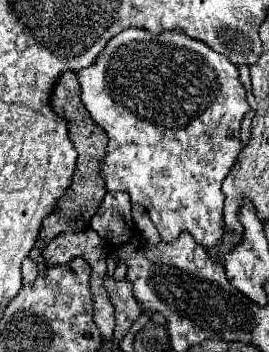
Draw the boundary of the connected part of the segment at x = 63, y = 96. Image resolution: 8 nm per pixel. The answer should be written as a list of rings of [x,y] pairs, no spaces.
[[[66,71],[66,73],[60,75],[60,79],[52,87],[50,105],[54,109],[54,113],[58,113],[62,119],[66,119],[68,137],[70,137],[74,149],[78,151],[78,159],[76,159],[72,185],[64,191],[62,199],[58,199],[54,211],[42,223],[40,237],[44,241],[54,239],[62,231],[84,231],[90,225],[90,219],[96,213],[102,197],[106,195],[106,183],[102,183],[100,169],[102,169],[102,159],[106,155],[106,143],[108,141],[106,141],[106,133],[102,131],[102,127],[98,127],[92,121],[90,113],[80,103],[80,85],[78,85],[78,75],[76,73]]]

